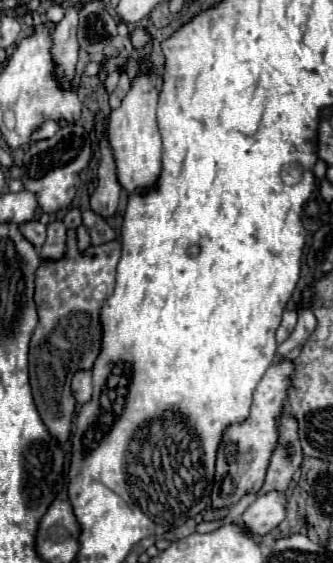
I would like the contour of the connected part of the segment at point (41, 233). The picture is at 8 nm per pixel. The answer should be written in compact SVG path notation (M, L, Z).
M31 220L31 222L21 224L21 232L35 246L35 250L39 252L43 242L45 242L45 226L41 222L37 222L37 220Z

